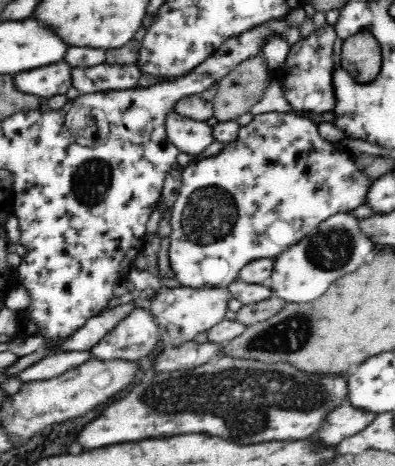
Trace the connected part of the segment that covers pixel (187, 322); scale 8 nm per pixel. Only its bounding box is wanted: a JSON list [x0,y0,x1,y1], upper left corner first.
[144,287,233,348]

